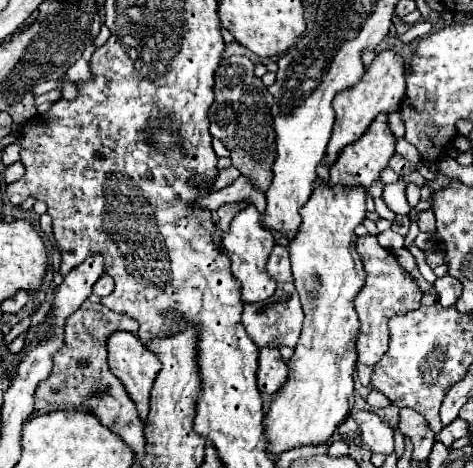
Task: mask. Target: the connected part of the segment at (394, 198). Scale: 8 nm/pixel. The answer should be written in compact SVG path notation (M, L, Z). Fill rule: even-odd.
M402 179L398 183L386 185L384 193L382 193L382 199L397 215L407 216L412 209L406 198L406 183Z

